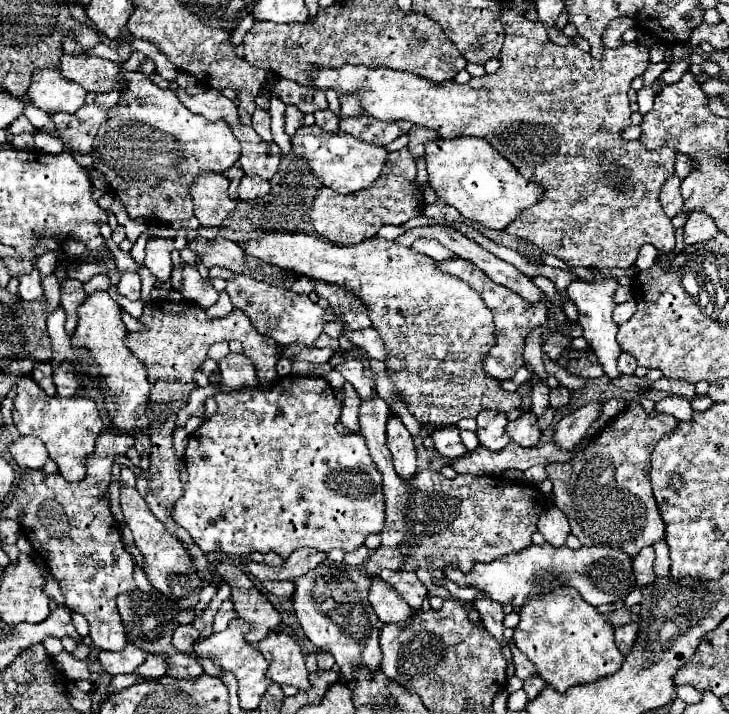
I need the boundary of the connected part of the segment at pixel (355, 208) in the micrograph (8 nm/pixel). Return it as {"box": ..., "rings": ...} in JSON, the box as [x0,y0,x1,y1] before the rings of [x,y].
{"box":[310,147,420,245],"rings":[[[408,147],[400,151],[392,151],[380,173],[380,181],[388,181],[388,187],[374,185],[366,191],[356,191],[348,195],[340,195],[340,193],[334,193],[334,189],[322,187],[312,203],[312,211],[310,211],[312,227],[318,231],[318,237],[330,243],[356,245],[376,237],[380,227],[384,225],[404,225],[408,219],[420,213],[416,205],[416,197],[412,197],[414,177],[416,177],[416,163]]]}

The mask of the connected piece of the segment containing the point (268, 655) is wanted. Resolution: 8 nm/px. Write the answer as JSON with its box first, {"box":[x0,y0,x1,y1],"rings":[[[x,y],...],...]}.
{"box":[258,633,308,691],"rings":[[[272,633],[258,643],[258,651],[268,661],[266,675],[278,685],[292,685],[308,691],[308,671],[304,667],[304,655],[298,643],[286,633]]]}

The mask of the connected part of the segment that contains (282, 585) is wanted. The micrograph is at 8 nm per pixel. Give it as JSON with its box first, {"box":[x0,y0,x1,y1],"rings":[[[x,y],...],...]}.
{"box":[262,581,294,599],"rings":[[[264,581],[262,585],[268,593],[274,593],[274,595],[284,597],[284,599],[292,599],[292,595],[294,595],[294,583],[292,581]]]}

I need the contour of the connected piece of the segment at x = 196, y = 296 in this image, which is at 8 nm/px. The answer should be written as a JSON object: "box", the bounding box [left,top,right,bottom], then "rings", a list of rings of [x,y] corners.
{"box":[180,265,220,309],"rings":[[[184,265],[184,285],[182,285],[180,293],[186,301],[192,301],[192,303],[196,303],[204,309],[212,307],[218,301],[218,295],[220,295],[212,285],[206,285],[202,281],[200,273],[190,265]]]}

